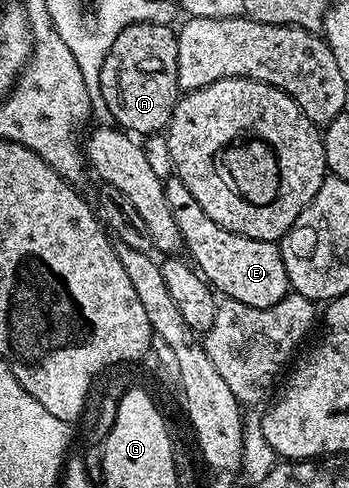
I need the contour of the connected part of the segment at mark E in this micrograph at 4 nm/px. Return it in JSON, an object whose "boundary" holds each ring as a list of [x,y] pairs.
{"boundary":[[[177,177],[166,179],[163,191],[173,212],[173,220],[177,220],[177,228],[181,228],[190,261],[223,298],[232,298],[253,308],[269,308],[287,295],[289,287],[285,260],[276,243],[253,240],[249,236],[221,228],[221,224],[209,220],[209,216],[201,212],[201,204],[193,200],[189,188],[185,188],[185,184],[181,184]]]}

